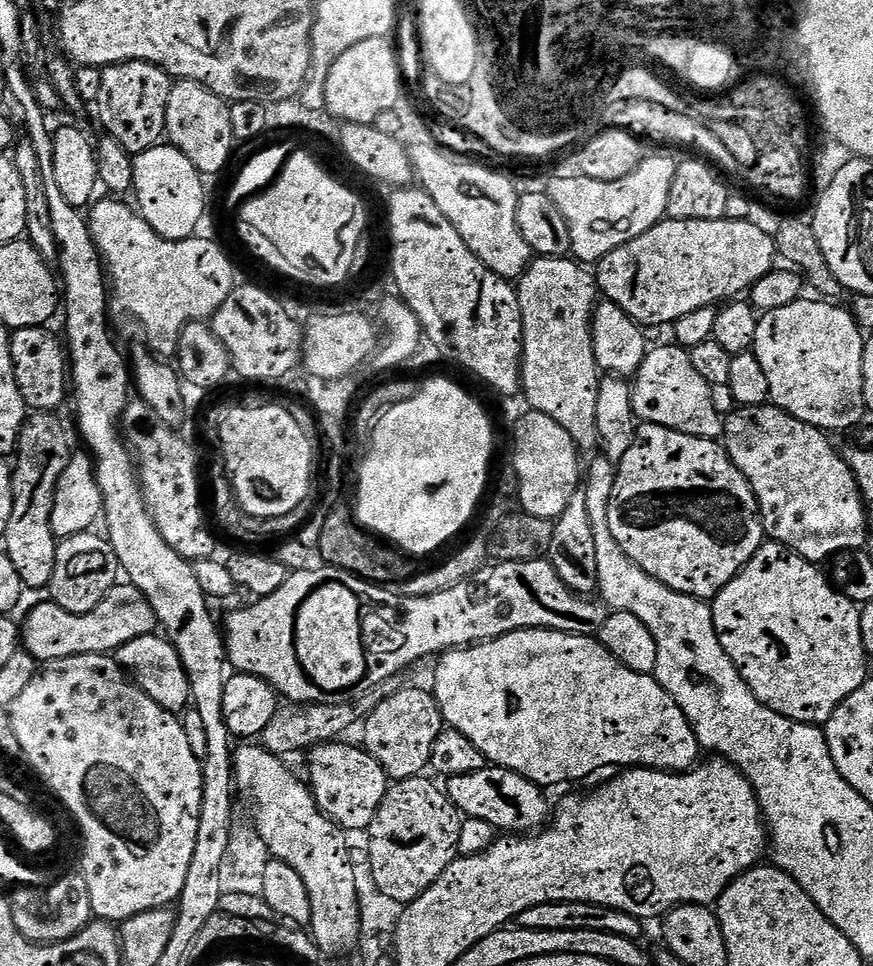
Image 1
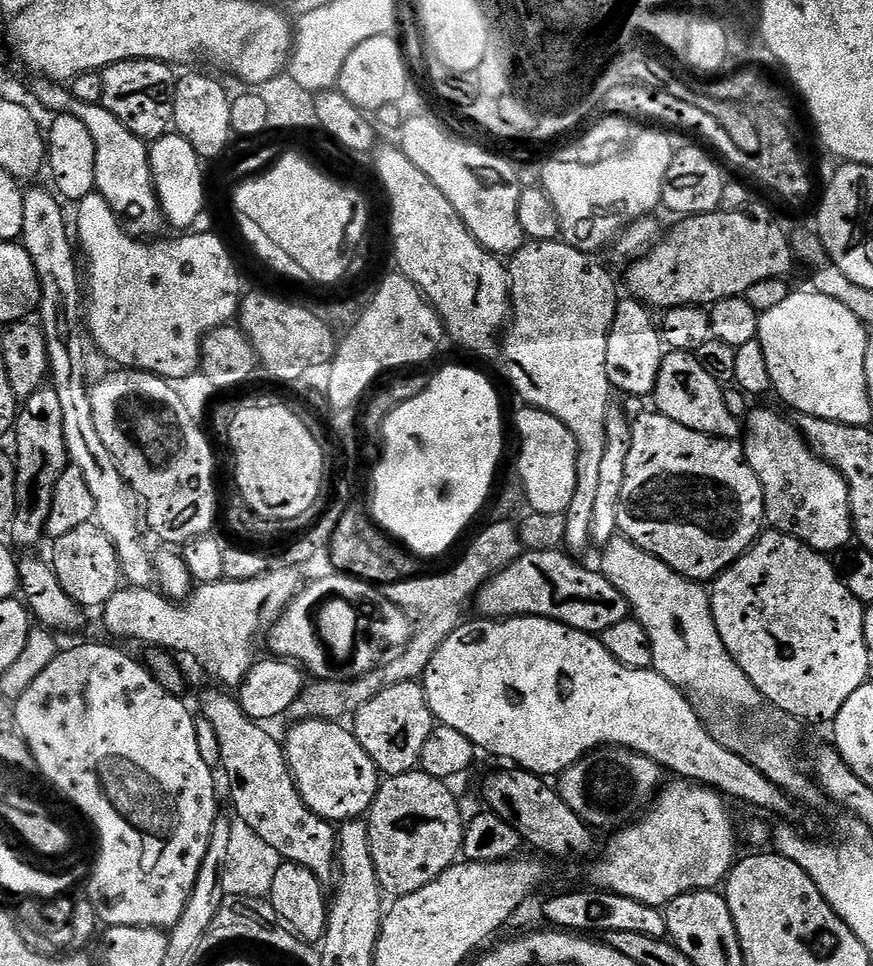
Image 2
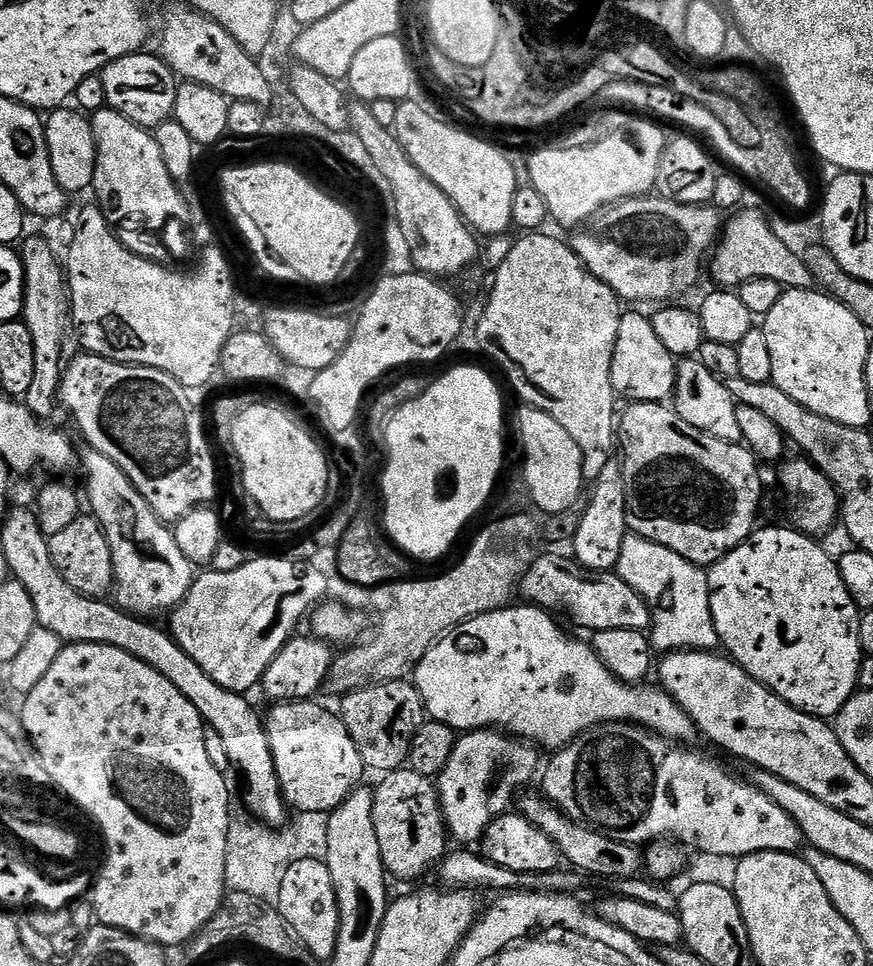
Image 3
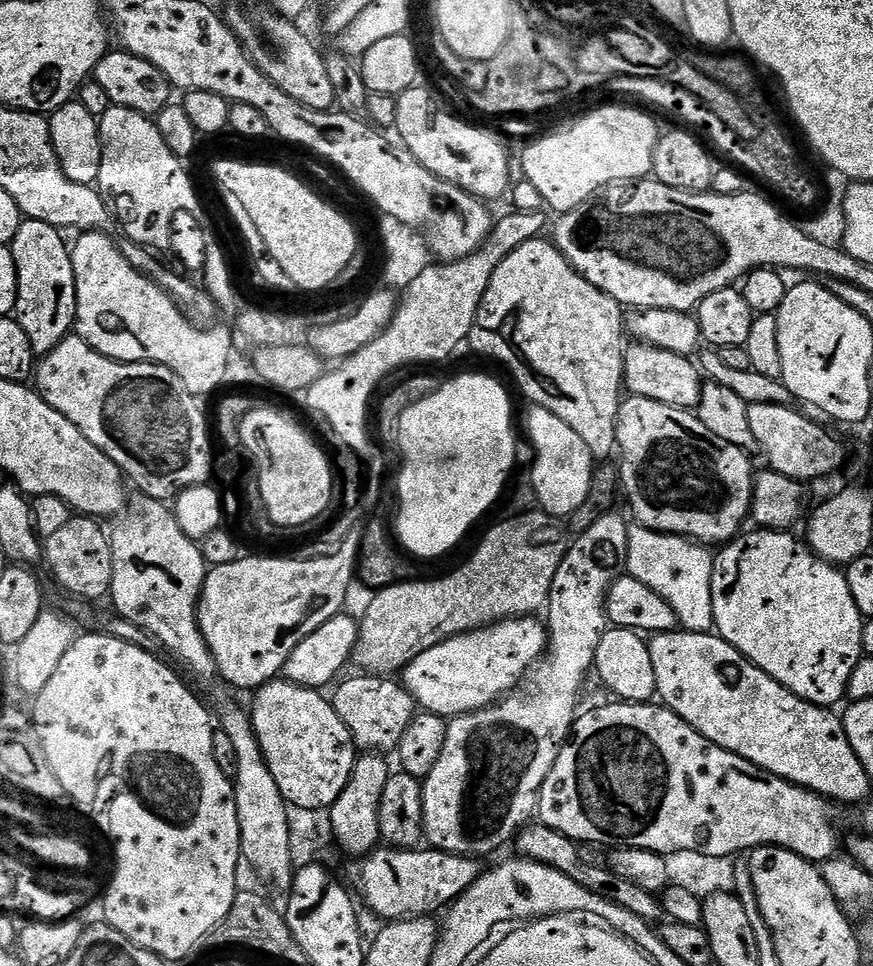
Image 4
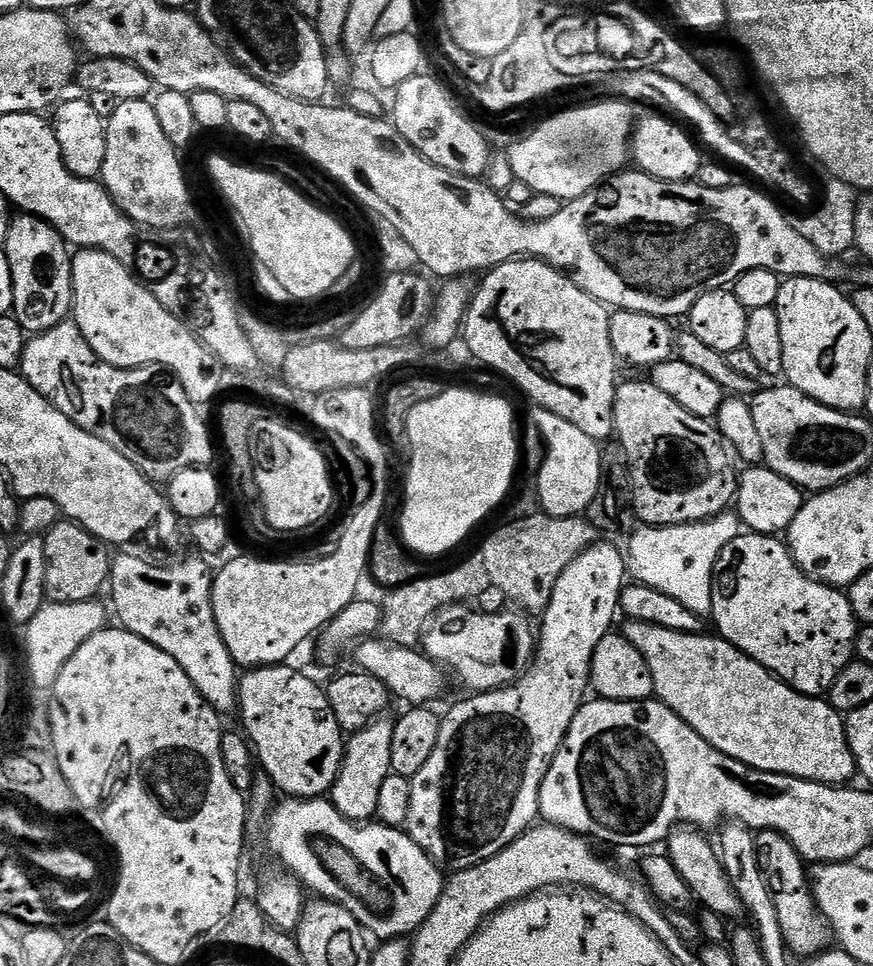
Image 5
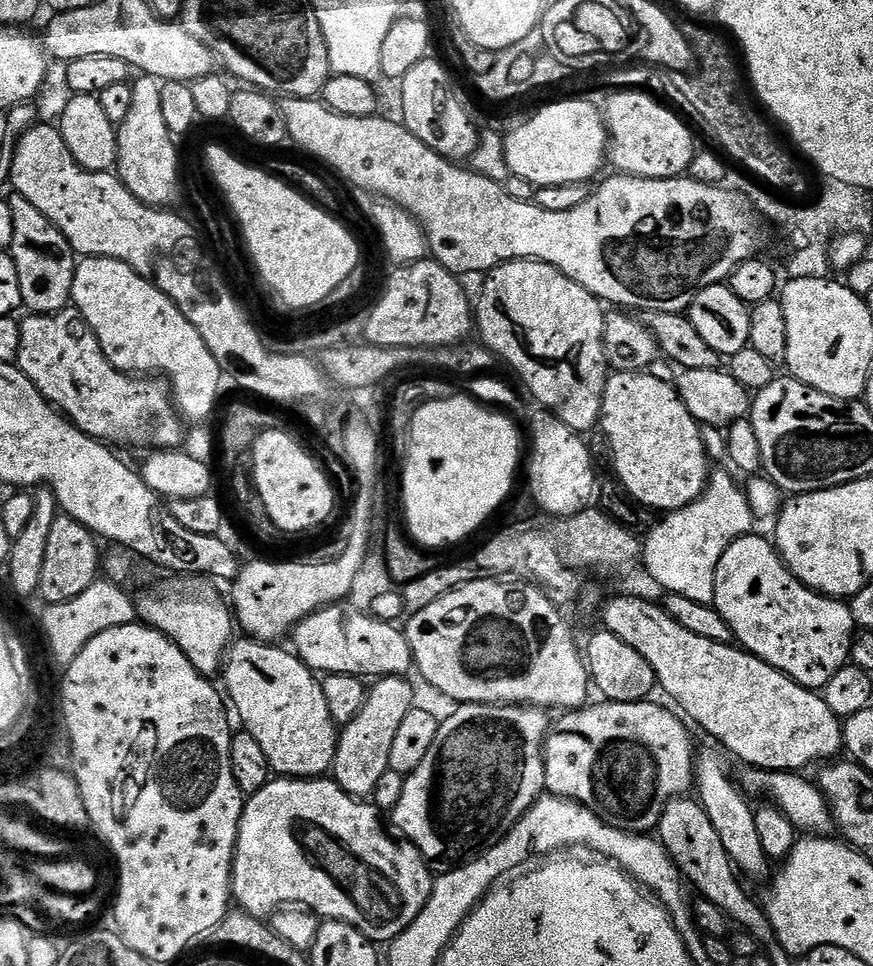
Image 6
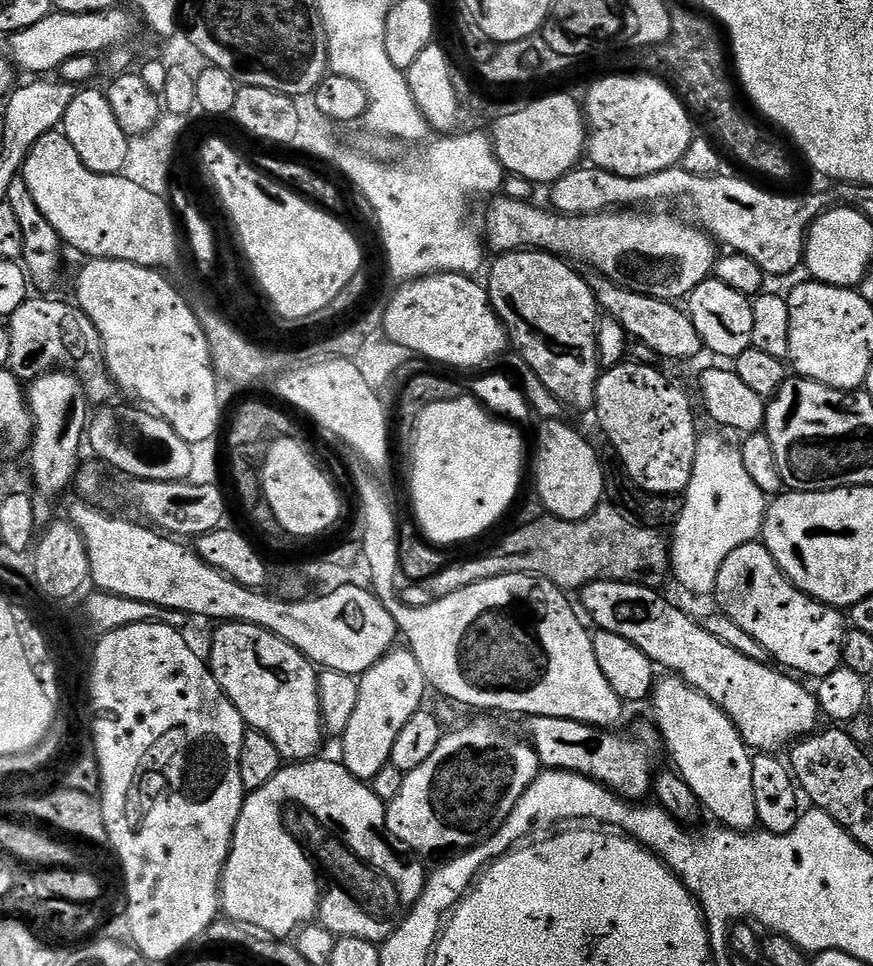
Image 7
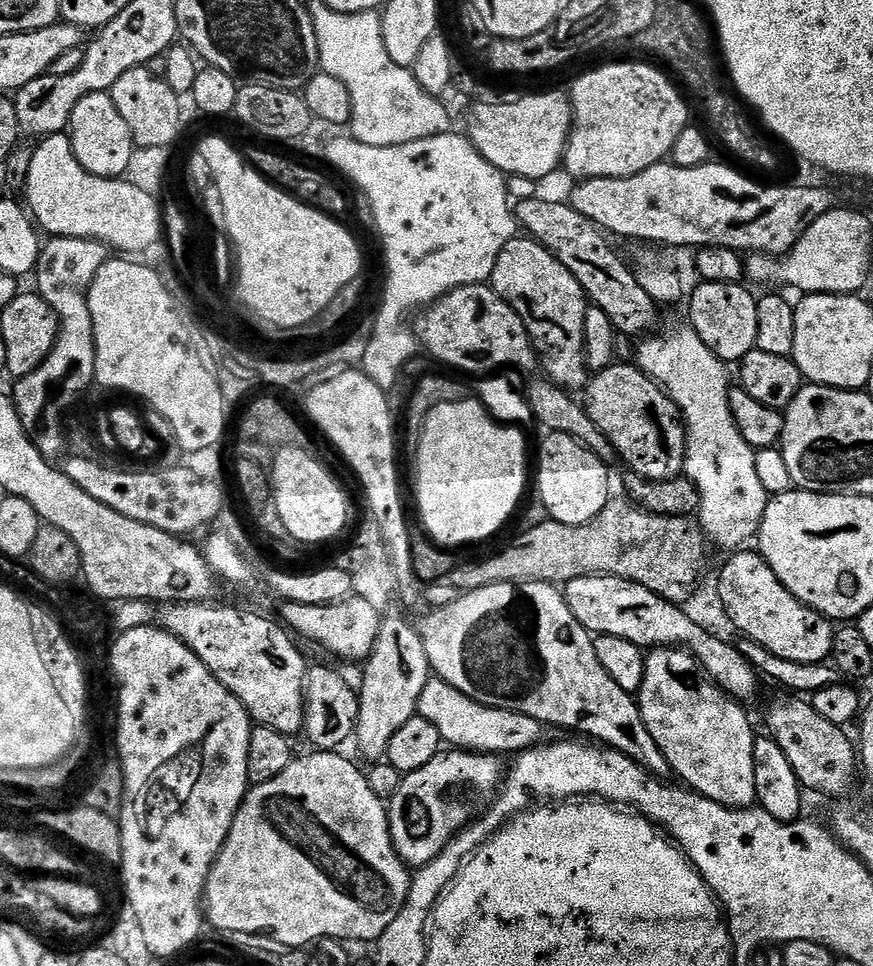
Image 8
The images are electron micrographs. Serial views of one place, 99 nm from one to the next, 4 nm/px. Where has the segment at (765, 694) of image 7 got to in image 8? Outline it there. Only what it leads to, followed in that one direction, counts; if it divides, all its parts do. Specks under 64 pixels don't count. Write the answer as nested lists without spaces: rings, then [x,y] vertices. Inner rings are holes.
[[[583,576],[563,585],[562,591],[574,618],[578,618],[589,632],[626,638],[626,642],[634,642],[645,650],[679,646],[691,652],[704,673],[735,700],[748,702],[755,694],[758,673],[735,643],[727,644],[712,637],[686,616],[681,605],[663,600],[657,592],[646,590],[646,586],[638,586],[617,576]]]

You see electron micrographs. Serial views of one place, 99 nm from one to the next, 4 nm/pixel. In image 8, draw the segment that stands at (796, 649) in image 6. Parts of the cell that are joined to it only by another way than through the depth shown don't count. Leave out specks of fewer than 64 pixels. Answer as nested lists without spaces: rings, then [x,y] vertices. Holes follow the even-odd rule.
[[[736,550],[724,564],[724,569],[719,569],[720,592],[725,603],[726,610],[733,619],[741,637],[754,641],[758,646],[766,646],[770,654],[778,654],[778,658],[790,658],[790,662],[814,662],[815,664],[825,663],[832,655],[832,634],[834,631],[833,621],[822,613],[816,612],[813,608],[805,606],[770,570],[759,551],[744,552],[748,550]]]

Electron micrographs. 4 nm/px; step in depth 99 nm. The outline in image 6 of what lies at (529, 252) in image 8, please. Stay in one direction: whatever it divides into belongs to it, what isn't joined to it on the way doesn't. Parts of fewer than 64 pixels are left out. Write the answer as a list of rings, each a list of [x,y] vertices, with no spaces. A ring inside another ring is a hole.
[[[511,260],[492,269],[483,277],[483,280],[484,289],[481,290],[480,297],[475,297],[474,300],[474,328],[478,336],[480,332],[479,343],[490,349],[503,363],[505,360],[520,375],[520,380],[528,387],[529,394],[544,407],[541,409],[547,410],[553,416],[557,416],[566,427],[572,428],[578,433],[588,434],[592,427],[595,429],[600,423],[602,398],[610,375],[606,354],[604,353],[604,317],[606,312],[605,309],[600,309],[603,308],[601,301],[591,296],[587,290],[575,284],[570,278],[563,276],[557,268],[549,264],[543,264],[541,260]]]

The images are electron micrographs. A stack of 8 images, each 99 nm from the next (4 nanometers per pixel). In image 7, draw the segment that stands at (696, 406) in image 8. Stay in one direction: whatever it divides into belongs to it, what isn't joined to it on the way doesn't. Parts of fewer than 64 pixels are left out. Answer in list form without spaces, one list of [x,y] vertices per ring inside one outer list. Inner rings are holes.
[[[704,435],[697,439],[694,470],[688,487],[682,493],[682,499],[682,514],[670,529],[670,572],[677,585],[692,590],[694,594],[713,595],[718,582],[718,570],[722,570],[722,562],[726,562],[728,555],[738,550],[738,546],[761,539],[764,514],[768,511],[769,501],[764,491],[754,486],[754,478],[746,474],[739,447],[731,448],[720,436]]]

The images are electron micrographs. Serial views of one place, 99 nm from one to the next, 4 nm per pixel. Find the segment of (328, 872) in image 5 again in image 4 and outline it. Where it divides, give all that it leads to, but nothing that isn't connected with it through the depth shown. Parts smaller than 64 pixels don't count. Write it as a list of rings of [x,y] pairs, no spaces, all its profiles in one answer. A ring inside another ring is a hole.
[[[387,846],[377,847],[375,850],[369,852],[359,861],[360,864],[360,896],[368,903],[368,908],[376,916],[381,916],[381,921],[391,922],[394,920],[406,920],[413,916],[427,916],[431,917],[432,912],[439,913],[441,910],[447,909],[449,904],[453,904],[462,893],[465,892],[474,881],[480,877],[482,871],[481,861],[471,856],[455,856],[449,852],[437,852],[435,850],[427,850],[428,852],[420,852],[421,850],[409,850],[406,848],[390,848]]]

